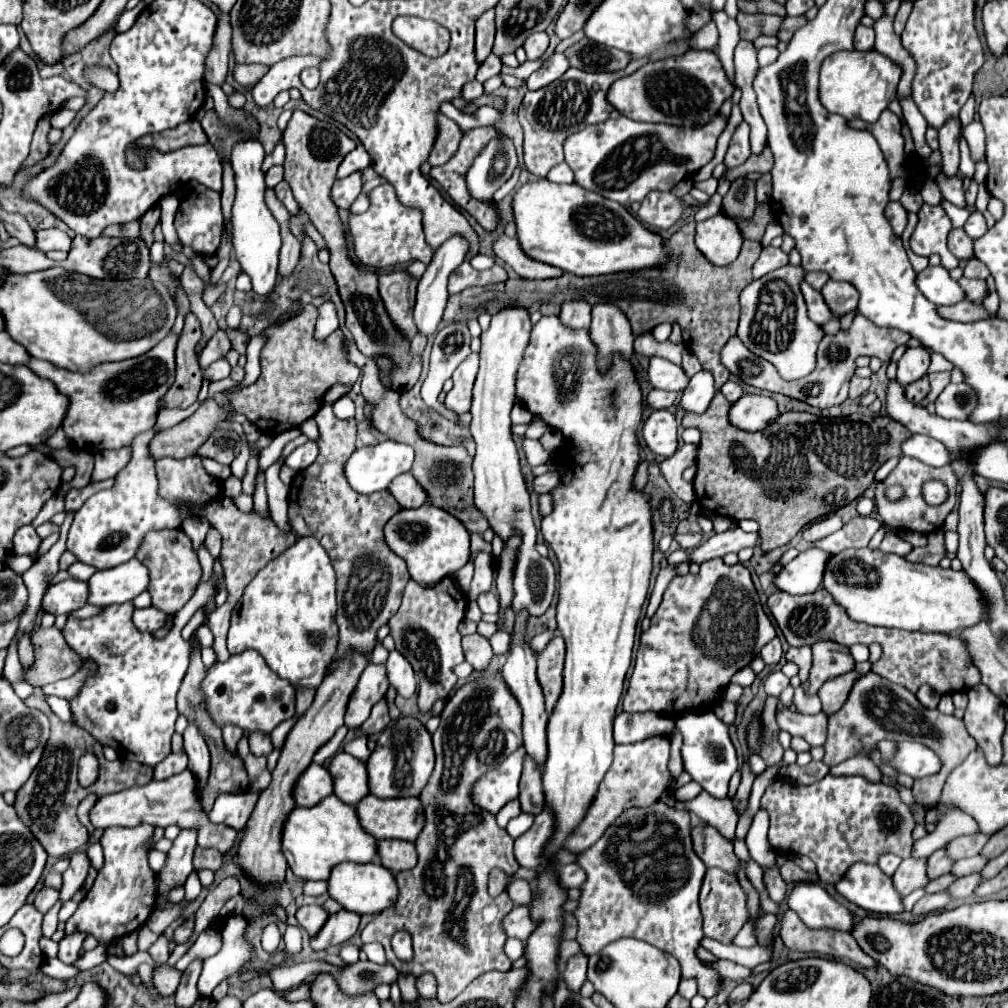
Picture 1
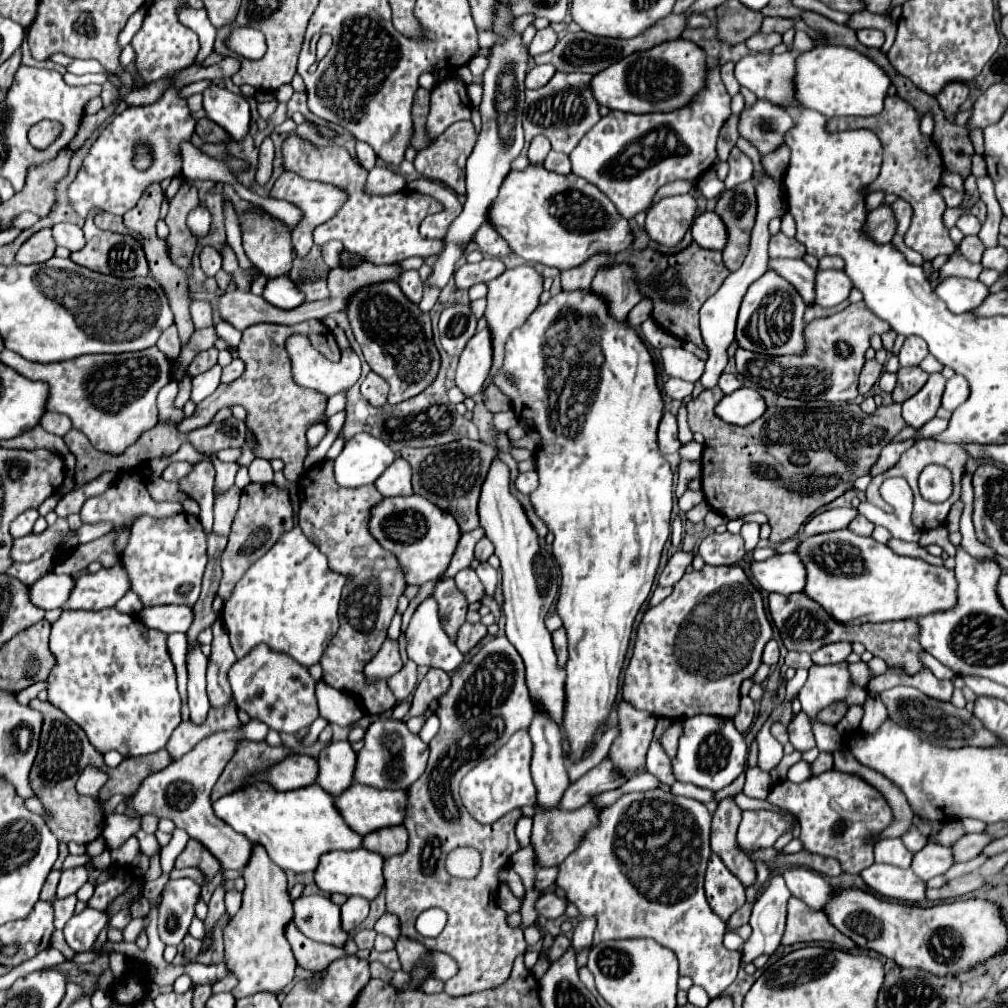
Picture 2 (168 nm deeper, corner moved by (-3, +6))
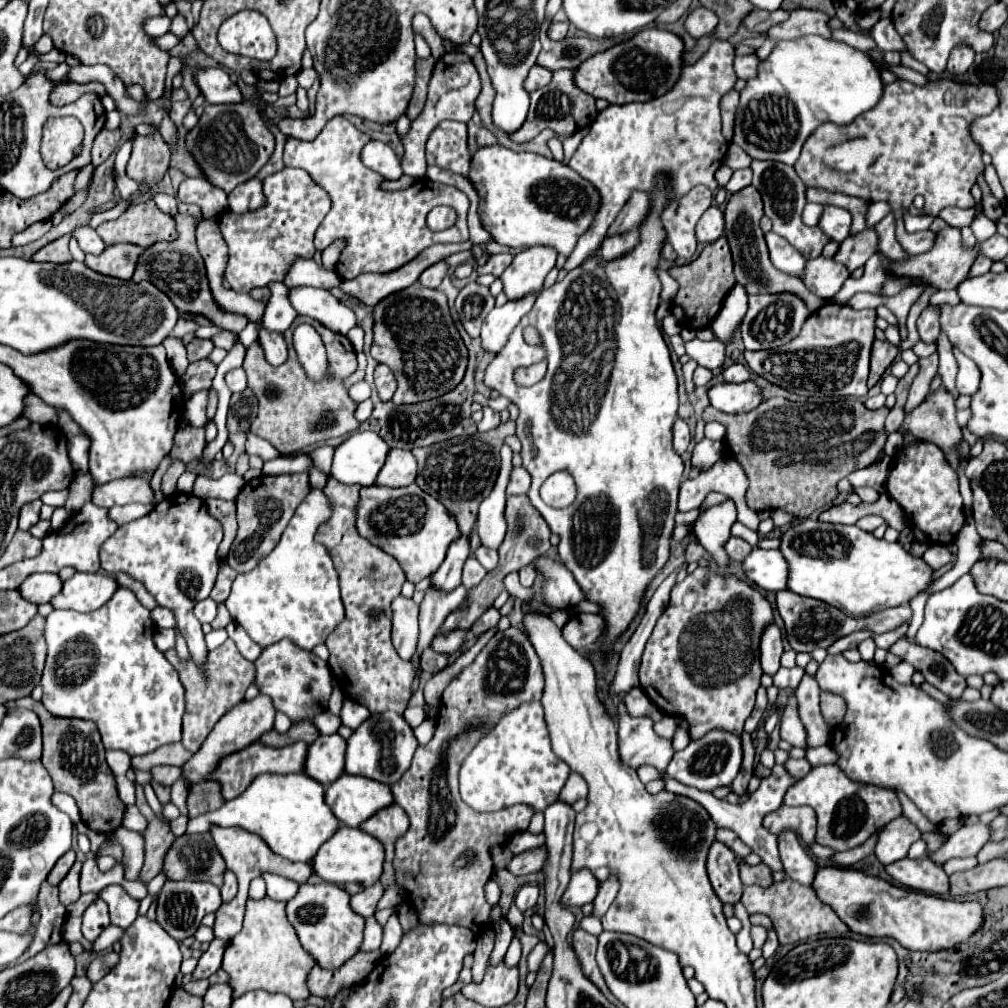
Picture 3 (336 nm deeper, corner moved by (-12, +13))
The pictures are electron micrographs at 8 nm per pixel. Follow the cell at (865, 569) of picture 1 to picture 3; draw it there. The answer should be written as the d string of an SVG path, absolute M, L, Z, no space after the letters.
M803 519L801 523L795 521L781 537L781 551L789 561L789 591L821 599L851 617L863 617L875 611L907 605L913 597L925 593L933 583L933 569L921 557L905 551L901 543L877 539L873 533L867 533L857 525L833 525L813 519Z

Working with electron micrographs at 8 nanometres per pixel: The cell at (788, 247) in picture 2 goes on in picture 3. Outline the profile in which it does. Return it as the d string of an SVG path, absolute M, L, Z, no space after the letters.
M753 159L751 169L753 169L753 185L757 187L757 191L763 197L765 215L771 217L773 231L777 235L785 237L807 259L819 257L821 255L821 249L825 247L825 243L829 239L825 239L825 235L821 235L821 231L817 227L807 227L807 225L801 223L801 211L805 207L805 185L801 183L801 179L795 173L795 169L789 167L789 165L783 165L783 163L759 161L759 159Z

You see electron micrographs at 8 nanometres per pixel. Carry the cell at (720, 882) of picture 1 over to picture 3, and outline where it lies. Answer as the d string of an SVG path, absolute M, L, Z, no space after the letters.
M715 841L713 849L709 849L707 871L709 871L711 885L723 903L735 905L741 901L745 885L741 883L739 877L737 855L725 843Z

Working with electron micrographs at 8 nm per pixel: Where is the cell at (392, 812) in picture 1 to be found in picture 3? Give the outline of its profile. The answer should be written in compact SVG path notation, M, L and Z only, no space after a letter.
M341 775L337 783L331 783L325 791L325 801L333 813L349 827L359 827L377 811L393 803L389 785L357 775Z

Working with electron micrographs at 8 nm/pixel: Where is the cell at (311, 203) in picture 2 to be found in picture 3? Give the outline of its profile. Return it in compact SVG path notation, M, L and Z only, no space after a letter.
M285 167L279 173L269 175L263 181L263 193L267 197L267 203L261 209L247 213L247 215L235 215L231 211L227 211L225 215L223 213L219 215L221 235L223 235L225 243L229 245L229 263L227 263L225 279L229 281L233 291L251 291L253 287L265 287L271 281L283 281L289 265L297 257L311 259L315 255L313 235L331 209L329 193L325 193L325 189L321 185L317 185L307 171L301 171L301 169Z

